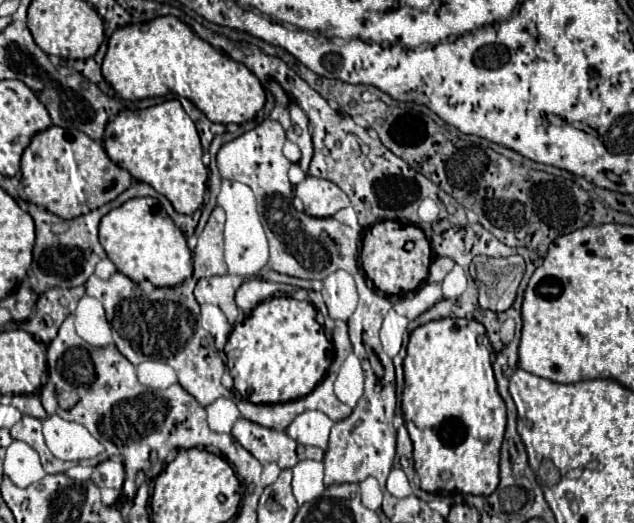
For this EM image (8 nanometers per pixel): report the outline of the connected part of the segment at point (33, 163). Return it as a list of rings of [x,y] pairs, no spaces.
[[[58,125],[32,137],[24,149],[20,171],[19,196],[64,219],[78,217],[114,201],[132,183],[130,173],[112,163],[102,145],[78,129],[62,129]]]

